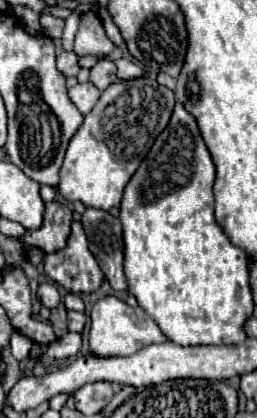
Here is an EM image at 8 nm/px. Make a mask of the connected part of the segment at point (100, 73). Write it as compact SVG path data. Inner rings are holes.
M102 58L102 60L98 60L96 62L96 66L90 70L90 82L100 90L100 92L104 92L110 84L114 84L118 80L118 76L116 76L116 64L112 62L112 60L106 60L106 58Z

